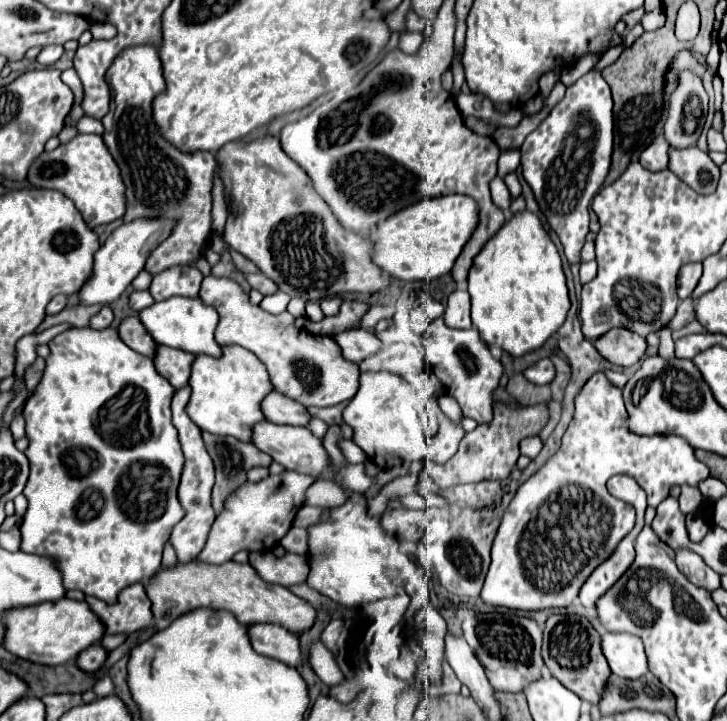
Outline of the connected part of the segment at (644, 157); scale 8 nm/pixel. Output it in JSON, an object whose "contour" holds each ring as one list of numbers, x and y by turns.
{"contour":[[659,136,659,140,653,140,651,146,641,152,639,162,643,168,647,168,651,172,667,170,669,168,669,144,667,144,667,140,663,136]]}

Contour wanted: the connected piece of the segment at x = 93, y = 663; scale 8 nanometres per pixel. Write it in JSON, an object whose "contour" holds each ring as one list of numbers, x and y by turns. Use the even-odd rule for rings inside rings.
{"contour":[[93,644,91,648,87,648,87,652,83,652,83,656,79,656,77,664,81,668,85,668,85,672,99,672,103,668,103,664,107,662,109,652,101,646,101,644]]}

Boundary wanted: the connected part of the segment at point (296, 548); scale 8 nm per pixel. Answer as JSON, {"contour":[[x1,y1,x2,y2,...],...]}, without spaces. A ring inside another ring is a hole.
{"contour":[[293,526,293,528,283,536,281,546,283,546,287,552,305,554,305,552,307,552,307,530,305,530,305,528,299,528,299,526]]}

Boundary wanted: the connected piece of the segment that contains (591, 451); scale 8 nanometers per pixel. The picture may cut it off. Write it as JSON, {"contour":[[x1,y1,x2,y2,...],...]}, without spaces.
{"contour":[[603,372,589,378,575,398,575,416,563,436,563,444,527,482,523,482,503,514,499,532,495,536,491,566,481,590,481,600,487,606,501,606,513,610,545,610,567,608,579,596,581,586,591,572,601,564,599,558,609,558,615,546,631,532,635,524,633,506,625,506,609,494,605,482,621,472,649,472,667,474,667,484,699,486,709,478,709,468,693,456,693,448,681,436,639,436,629,430,627,408,621,388,613,386]]}

